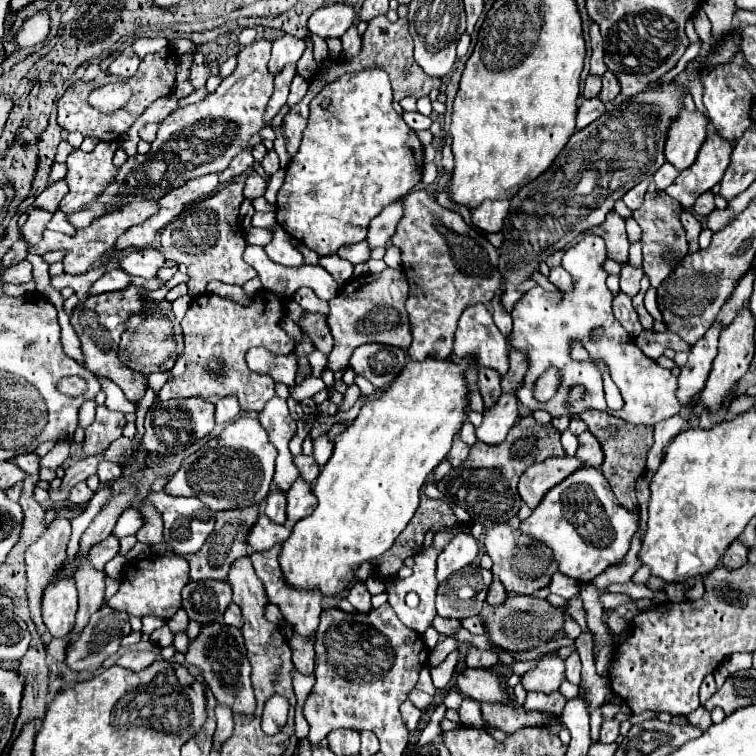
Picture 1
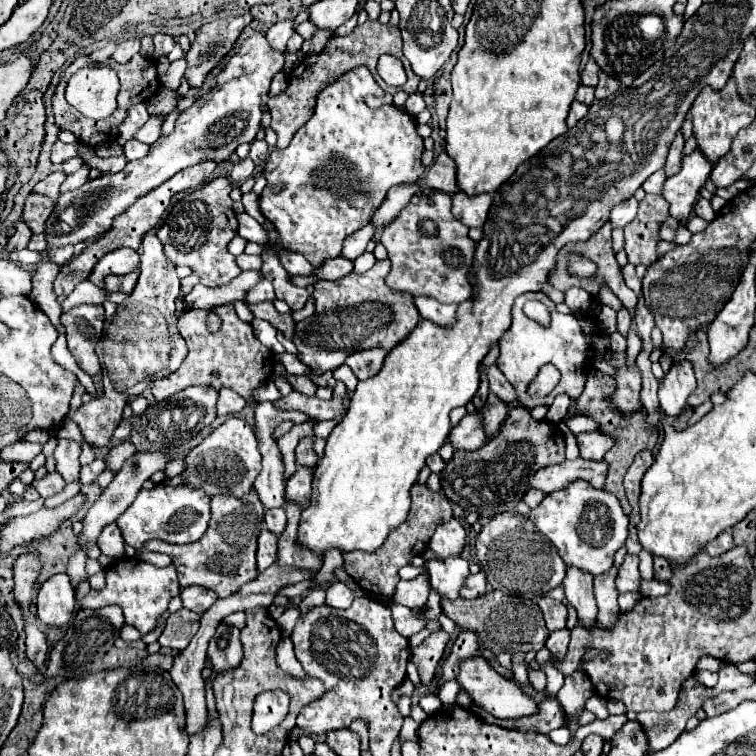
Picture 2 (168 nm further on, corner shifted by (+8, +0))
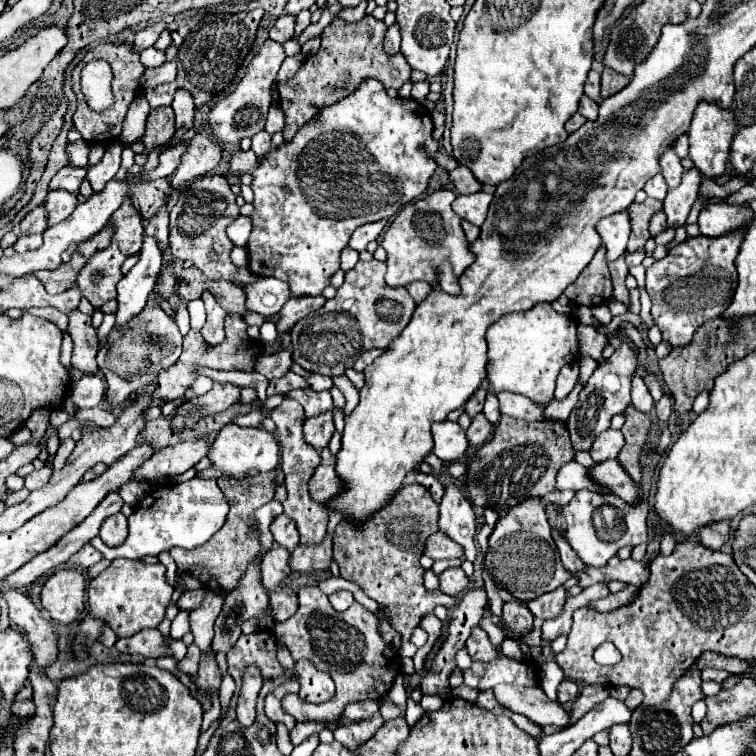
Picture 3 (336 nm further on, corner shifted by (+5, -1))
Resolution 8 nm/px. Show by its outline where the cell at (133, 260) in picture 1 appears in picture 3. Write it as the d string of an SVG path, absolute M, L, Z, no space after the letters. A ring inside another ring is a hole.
M125 198L125 206L121 206L121 210L117 210L117 214L113 214L113 218L109 220L109 224L115 224L117 230L115 230L115 236L113 236L113 242L109 244L109 248L101 250L97 256L93 256L87 266L81 270L81 276L77 278L77 286L81 290L81 294L93 304L93 306L101 306L109 300L113 300L117 296L115 292L115 286L117 282L121 280L121 264L125 262L127 256L135 254L141 250L141 244L143 244L143 226L141 226L141 216L139 216L139 210L133 208L131 200Z

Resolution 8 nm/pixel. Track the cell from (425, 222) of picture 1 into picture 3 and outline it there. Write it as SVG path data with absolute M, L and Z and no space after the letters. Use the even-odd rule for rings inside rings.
M437 190L419 198L417 202L409 202L385 230L381 246L387 250L385 280L391 288L423 280L431 286L439 284L445 294L461 294L459 276L473 262L473 252L469 250L467 236L461 228L461 218L457 218L457 214L451 210L455 198L455 192L451 190Z

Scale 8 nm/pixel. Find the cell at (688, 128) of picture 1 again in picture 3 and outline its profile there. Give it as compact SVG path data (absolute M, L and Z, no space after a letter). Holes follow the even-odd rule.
M669 146L669 148L665 150L665 154L661 156L659 164L661 164L661 174L665 176L669 188L679 186L681 174L683 174L683 166L681 166L681 160L679 160L679 156L675 154L675 148L673 148L673 146Z

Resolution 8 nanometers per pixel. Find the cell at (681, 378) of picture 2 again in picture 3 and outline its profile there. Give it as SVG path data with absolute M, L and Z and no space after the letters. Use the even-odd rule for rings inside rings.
M665 392L661 396L661 400L655 404L655 416L659 420L667 420L669 414L671 414L671 410L673 410L673 396L671 396L671 392Z

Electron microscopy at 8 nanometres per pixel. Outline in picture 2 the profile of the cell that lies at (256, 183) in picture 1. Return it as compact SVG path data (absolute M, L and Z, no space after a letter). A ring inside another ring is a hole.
M246 157L246 159L242 159L242 161L238 161L236 165L234 165L234 169L230 171L230 179L234 181L234 183L238 183L238 181L244 181L244 179L248 179L252 173L254 173L254 161L250 161L250 157Z

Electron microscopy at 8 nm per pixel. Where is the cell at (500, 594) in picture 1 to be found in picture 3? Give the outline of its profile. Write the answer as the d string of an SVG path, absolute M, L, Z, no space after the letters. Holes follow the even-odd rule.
M447 568L439 576L439 582L441 582L441 592L449 596L457 596L471 588L471 578L467 578L467 574L461 568Z

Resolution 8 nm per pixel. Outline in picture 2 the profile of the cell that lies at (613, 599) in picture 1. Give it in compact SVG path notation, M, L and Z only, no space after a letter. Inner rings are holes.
M626 555L618 577L616 577L616 587L620 593L626 591L638 591L640 583L640 573L638 573L638 555Z

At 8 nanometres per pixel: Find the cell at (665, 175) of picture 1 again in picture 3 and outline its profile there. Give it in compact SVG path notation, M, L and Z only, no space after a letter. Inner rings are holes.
M657 174L657 176L653 176L653 178L645 184L643 190L647 192L647 196L657 198L657 200L663 200L665 194L667 194L667 182L665 182L665 178L663 178L661 174Z

